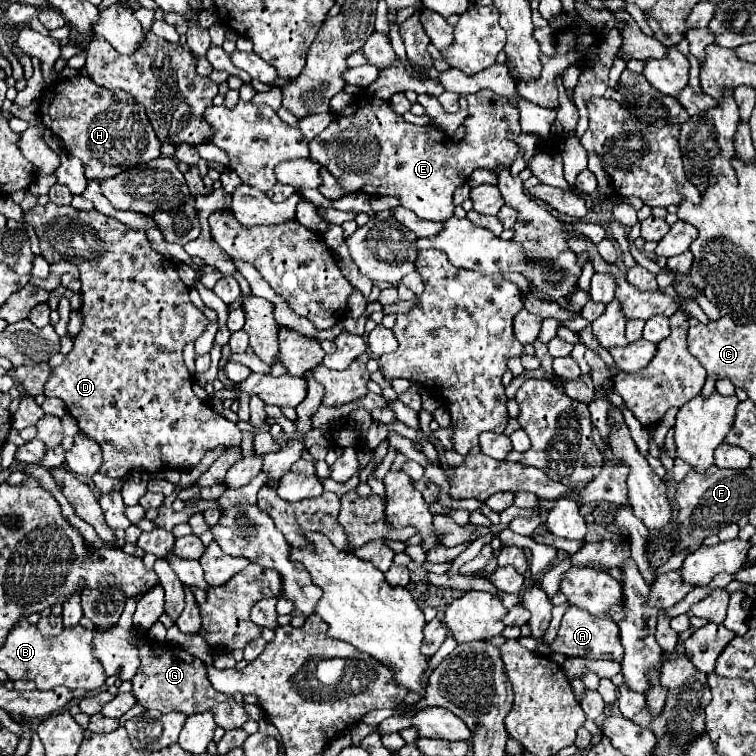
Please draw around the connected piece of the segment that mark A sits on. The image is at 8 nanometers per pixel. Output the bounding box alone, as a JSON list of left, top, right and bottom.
[544,605,624,661]

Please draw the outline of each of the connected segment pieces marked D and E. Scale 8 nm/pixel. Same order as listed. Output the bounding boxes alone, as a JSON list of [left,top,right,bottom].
[[22,203,240,479],[310,89,520,221]]

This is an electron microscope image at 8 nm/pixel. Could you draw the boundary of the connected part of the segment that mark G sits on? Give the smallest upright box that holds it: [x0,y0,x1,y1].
[132,631,248,729]

